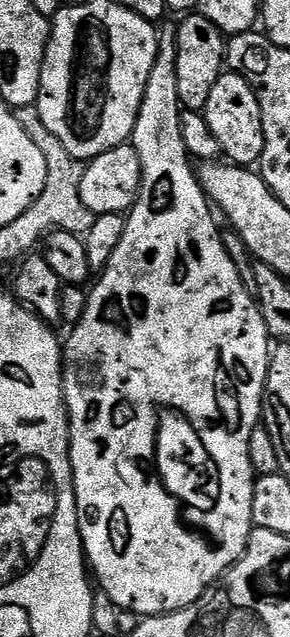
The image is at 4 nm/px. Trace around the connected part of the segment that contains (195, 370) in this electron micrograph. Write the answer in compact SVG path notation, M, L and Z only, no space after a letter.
M164 25L159 29L155 67L151 67L151 75L147 78L147 91L143 91L143 103L139 107L131 138L141 164L141 189L137 192L136 203L127 214L125 230L118 246L110 261L100 270L101 282L88 290L89 302L83 311L83 319L72 326L70 333L73 334L69 342L64 342L61 370L61 390L65 393L65 411L69 415L69 462L73 468L77 522L81 544L85 547L85 560L100 592L106 593L116 603L118 610L126 609L142 619L174 613L195 603L210 592L245 553L249 534L255 528L251 515L255 474L249 458L249 440L262 420L261 400L265 397L271 352L271 338L263 323L263 315L257 307L254 294L249 293L241 282L235 263L224 249L222 230L217 229L211 202L201 189L194 162L184 146L180 130L183 106L179 99L179 75L175 75L177 25Z

